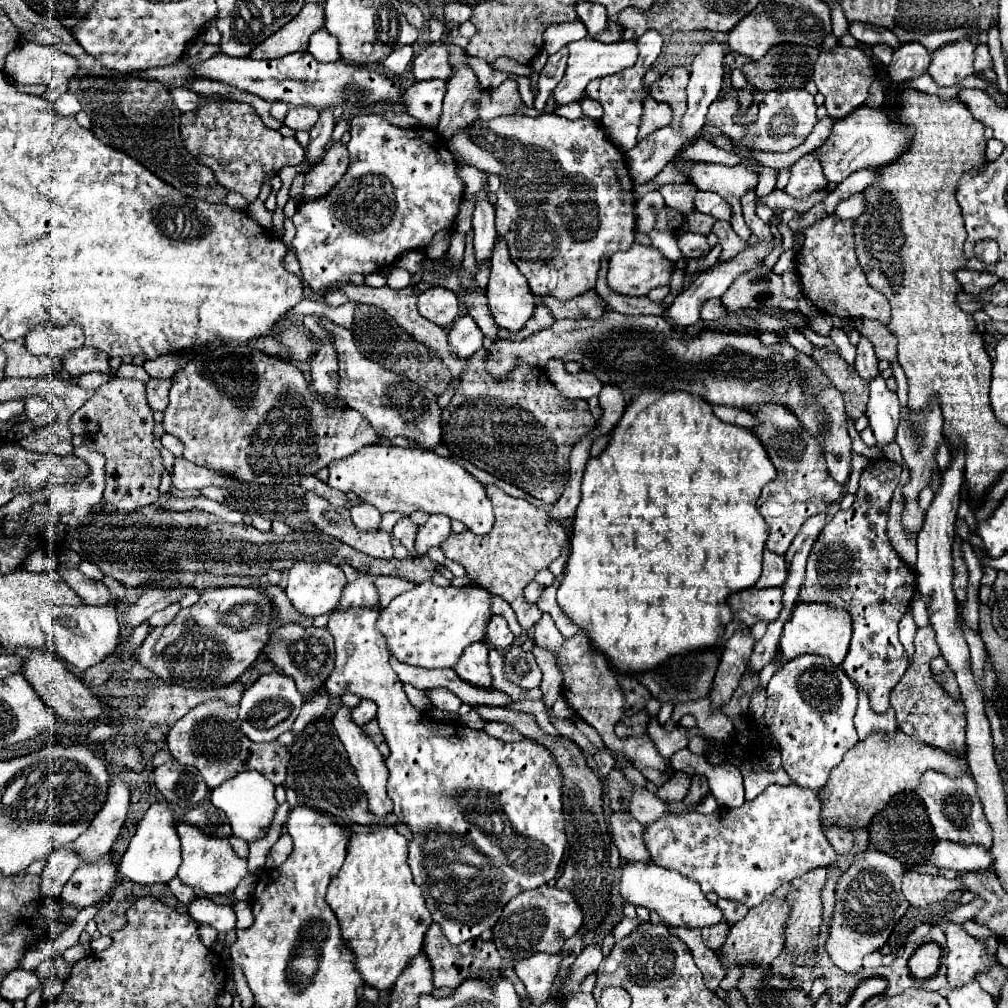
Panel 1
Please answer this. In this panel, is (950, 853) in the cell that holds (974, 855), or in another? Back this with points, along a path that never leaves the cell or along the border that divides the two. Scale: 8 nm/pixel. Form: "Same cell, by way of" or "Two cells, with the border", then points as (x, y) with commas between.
Same cell, by way of (962, 857)

